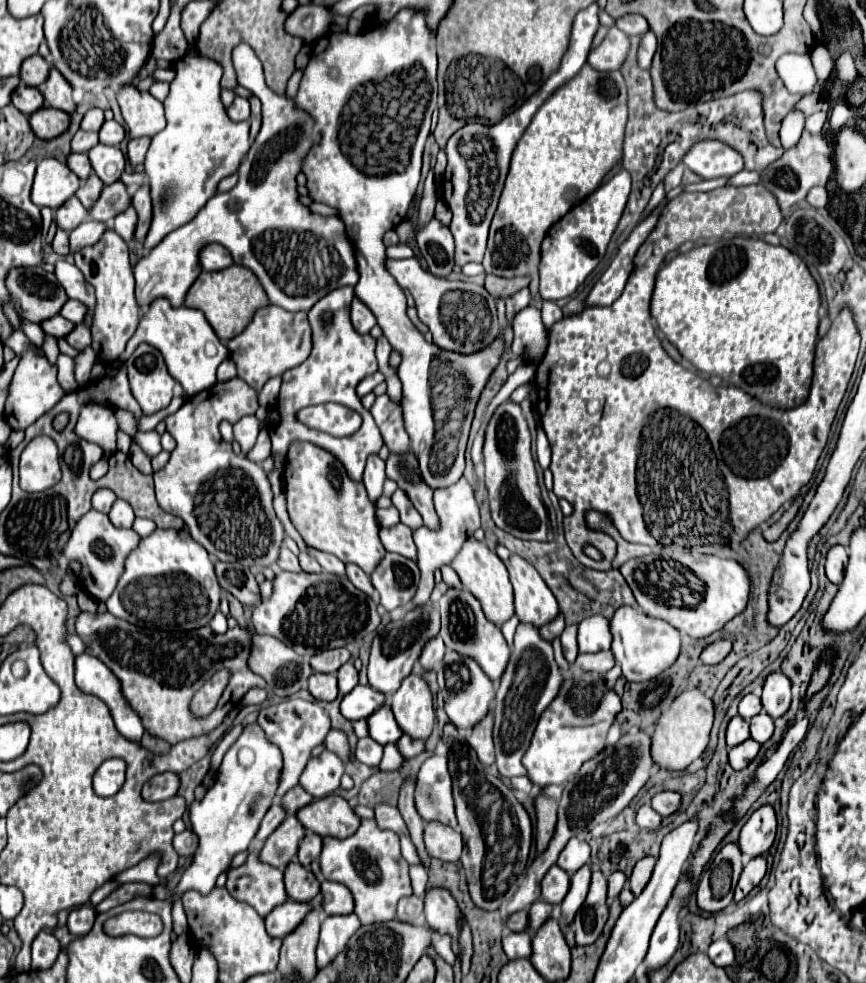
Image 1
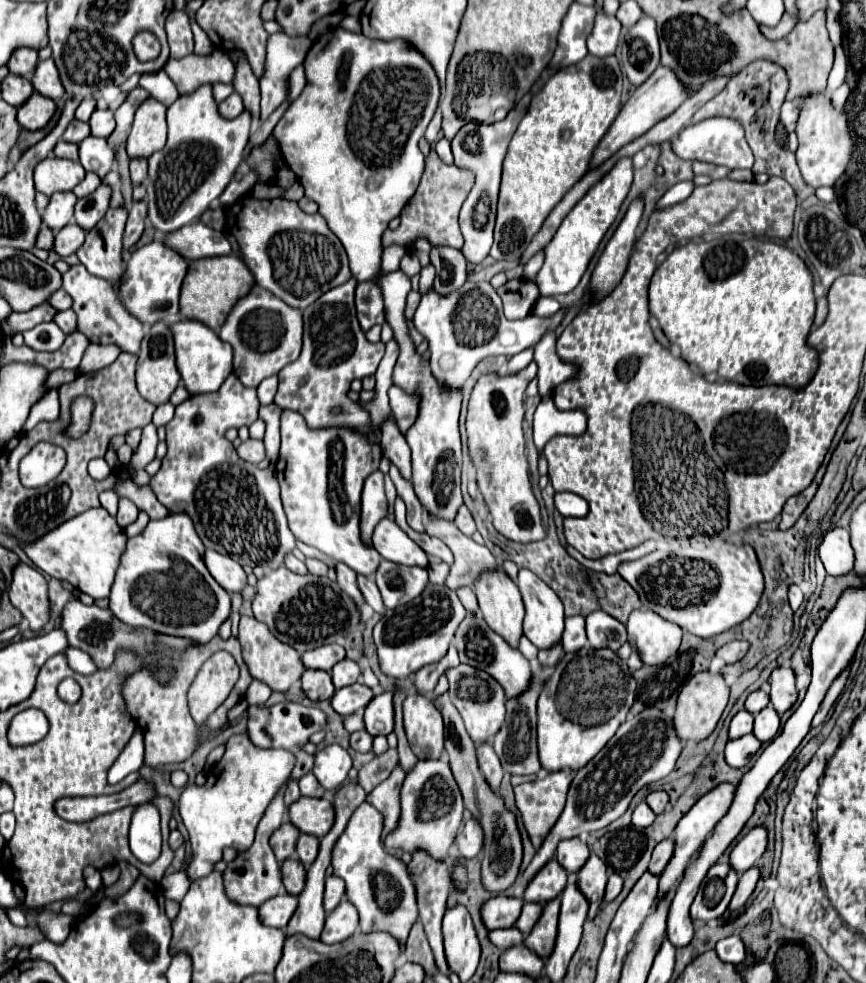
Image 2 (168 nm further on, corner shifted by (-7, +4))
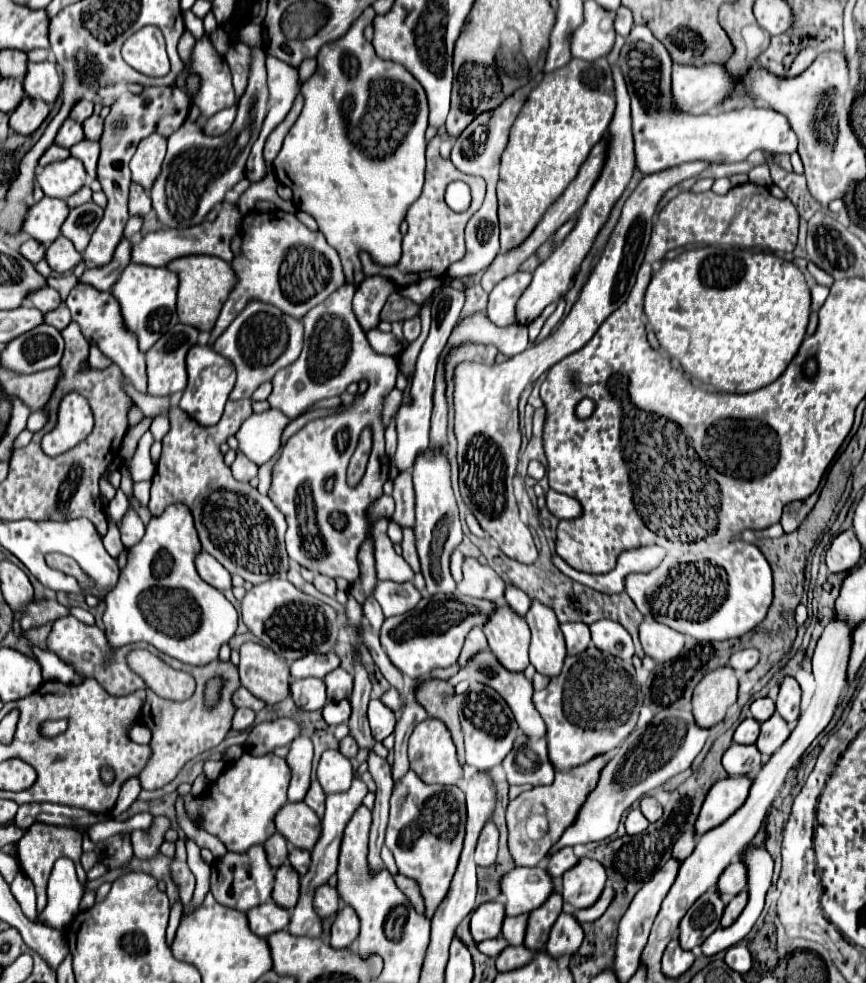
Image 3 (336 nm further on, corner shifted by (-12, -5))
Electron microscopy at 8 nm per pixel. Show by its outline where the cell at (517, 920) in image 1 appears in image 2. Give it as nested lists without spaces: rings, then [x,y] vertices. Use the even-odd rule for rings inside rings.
[[[491,897],[481,905],[481,919],[485,929],[507,929],[513,927],[513,921],[517,921],[517,913],[521,913],[521,899],[515,897]]]

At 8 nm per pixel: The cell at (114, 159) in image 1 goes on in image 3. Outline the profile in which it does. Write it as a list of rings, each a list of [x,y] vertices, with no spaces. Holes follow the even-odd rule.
[[[82,140],[82,142],[78,142],[78,146],[72,146],[70,152],[74,158],[78,158],[84,164],[88,176],[96,178],[96,166],[98,166],[98,154],[100,154],[98,142]]]

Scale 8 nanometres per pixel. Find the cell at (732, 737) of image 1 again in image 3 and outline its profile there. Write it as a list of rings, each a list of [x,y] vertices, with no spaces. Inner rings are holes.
[[[748,716],[744,722],[740,722],[740,726],[734,732],[734,742],[736,744],[754,744],[760,732],[760,722],[754,720],[752,716]]]

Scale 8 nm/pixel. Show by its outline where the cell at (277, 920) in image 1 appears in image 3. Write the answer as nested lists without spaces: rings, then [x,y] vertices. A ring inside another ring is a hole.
[[[266,902],[264,906],[256,906],[254,910],[248,912],[248,922],[250,922],[250,930],[256,936],[270,936],[274,932],[286,930],[286,926],[290,924],[290,912],[274,902]]]

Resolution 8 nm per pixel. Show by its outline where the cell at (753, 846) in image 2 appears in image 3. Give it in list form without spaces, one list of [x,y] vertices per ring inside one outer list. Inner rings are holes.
[[[732,862],[718,880],[718,892],[724,896],[736,896],[746,888],[746,866],[742,862]]]

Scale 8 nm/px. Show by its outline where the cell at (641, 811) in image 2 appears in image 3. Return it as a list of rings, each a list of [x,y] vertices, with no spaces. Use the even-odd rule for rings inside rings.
[[[630,810],[628,818],[626,818],[626,832],[628,834],[640,834],[650,826],[650,822],[646,820],[646,816],[642,816],[640,810]]]

